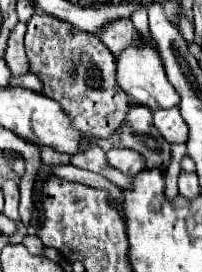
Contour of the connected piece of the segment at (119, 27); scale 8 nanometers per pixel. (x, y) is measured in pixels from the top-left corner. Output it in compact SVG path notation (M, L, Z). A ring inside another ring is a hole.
M112 20L102 30L98 30L98 38L106 44L106 48L110 48L112 54L120 54L120 48L128 44L132 36L136 36L136 28L130 20Z

